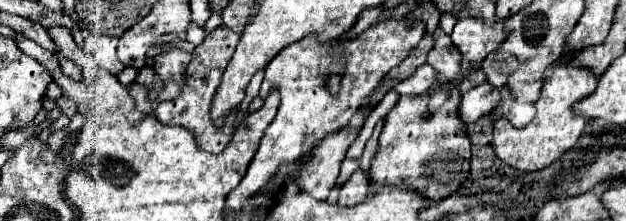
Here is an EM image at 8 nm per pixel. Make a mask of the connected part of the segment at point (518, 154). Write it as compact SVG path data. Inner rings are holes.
M566 63L550 65L544 73L544 83L540 97L536 101L536 115L530 125L524 129L514 129L510 123L504 123L502 119L494 121L494 139L492 147L494 153L510 167L520 171L538 171L548 167L554 159L562 157L584 131L586 119L572 113L574 101L590 95L596 89L596 75L588 69L578 69Z

